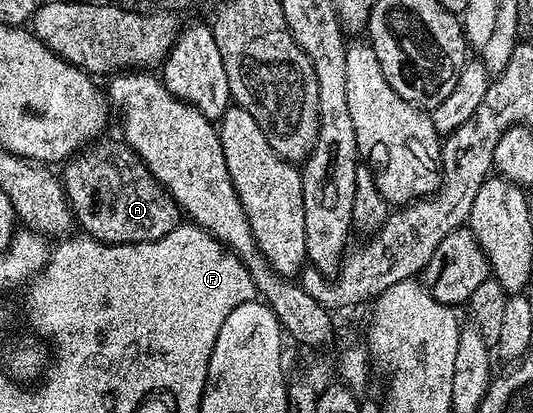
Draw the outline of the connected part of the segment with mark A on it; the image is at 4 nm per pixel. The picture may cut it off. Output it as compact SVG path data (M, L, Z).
M106 139L91 143L85 154L71 158L61 165L62 189L65 190L70 208L74 212L77 227L102 244L143 244L149 240L164 238L164 234L171 232L180 223L178 203L125 142Z

